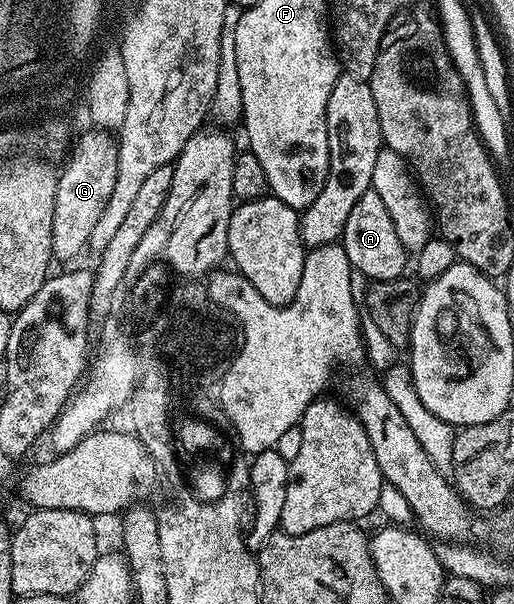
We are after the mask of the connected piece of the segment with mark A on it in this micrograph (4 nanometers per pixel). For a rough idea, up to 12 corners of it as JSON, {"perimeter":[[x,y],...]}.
{"perimeter":[[356,198],[340,243],[367,281],[397,280],[408,251],[383,199]]}

